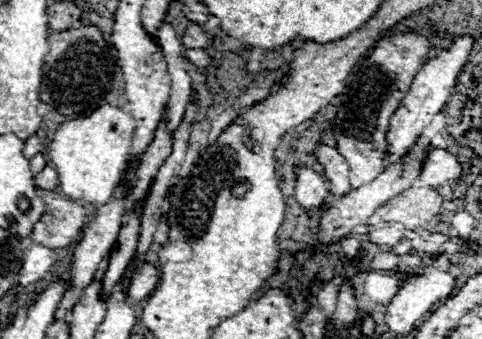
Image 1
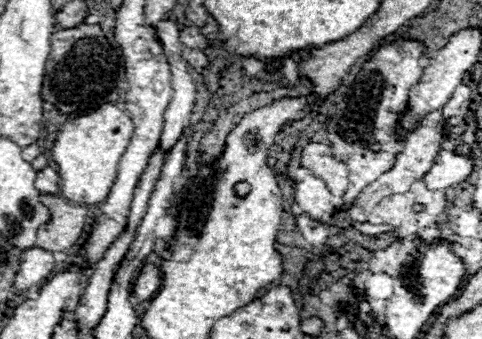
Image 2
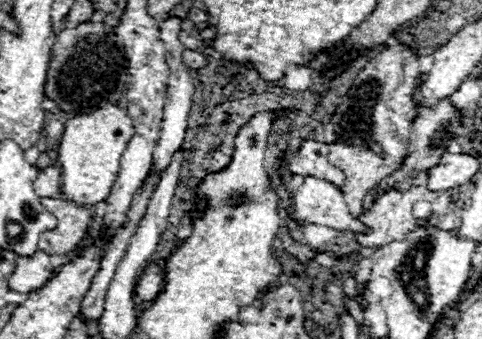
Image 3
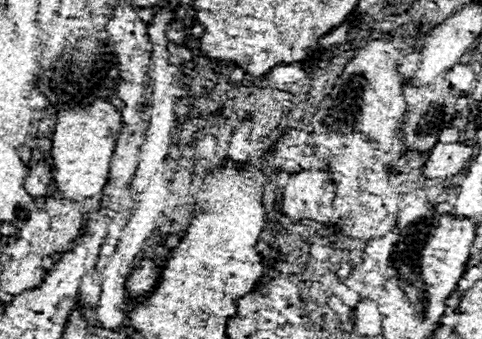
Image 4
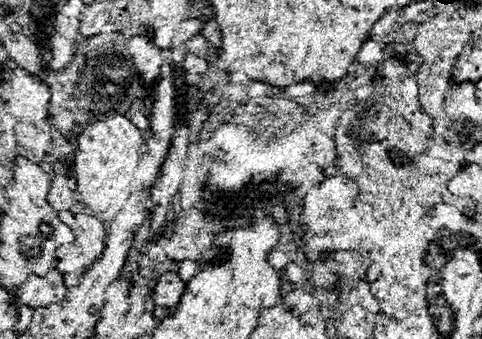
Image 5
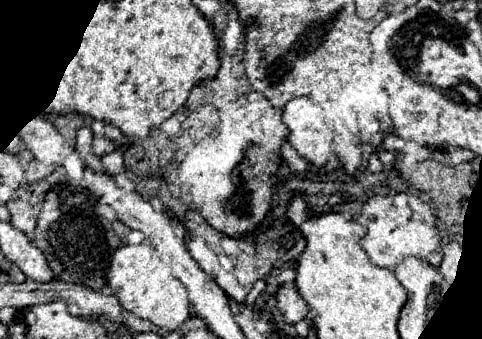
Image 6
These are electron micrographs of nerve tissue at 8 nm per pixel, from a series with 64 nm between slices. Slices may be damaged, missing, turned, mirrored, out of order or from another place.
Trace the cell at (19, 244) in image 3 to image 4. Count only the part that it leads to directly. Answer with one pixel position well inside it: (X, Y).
(7, 202)

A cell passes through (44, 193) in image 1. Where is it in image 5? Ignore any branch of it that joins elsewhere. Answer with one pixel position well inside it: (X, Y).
(91, 234)

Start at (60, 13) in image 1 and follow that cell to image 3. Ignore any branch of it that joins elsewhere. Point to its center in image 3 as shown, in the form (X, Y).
(82, 11)

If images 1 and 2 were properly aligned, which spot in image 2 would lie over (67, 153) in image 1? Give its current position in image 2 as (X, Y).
(67, 153)

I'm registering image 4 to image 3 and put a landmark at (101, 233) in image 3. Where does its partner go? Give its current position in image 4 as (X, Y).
(92, 229)

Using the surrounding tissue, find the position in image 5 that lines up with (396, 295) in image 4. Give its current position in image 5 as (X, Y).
(419, 313)

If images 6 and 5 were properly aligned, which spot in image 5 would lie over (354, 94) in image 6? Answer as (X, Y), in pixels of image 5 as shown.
(383, 227)

